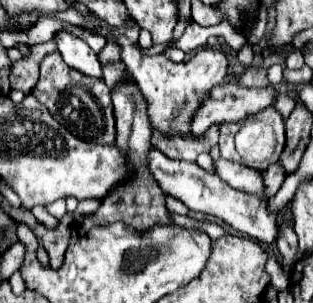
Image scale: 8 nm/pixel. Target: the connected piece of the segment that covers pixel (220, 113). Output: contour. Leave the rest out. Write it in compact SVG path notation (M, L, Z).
M218 84L210 92L206 108L194 116L192 136L202 136L212 124L240 122L254 116L268 106L274 106L278 92L272 86L266 88L242 88L238 84Z

